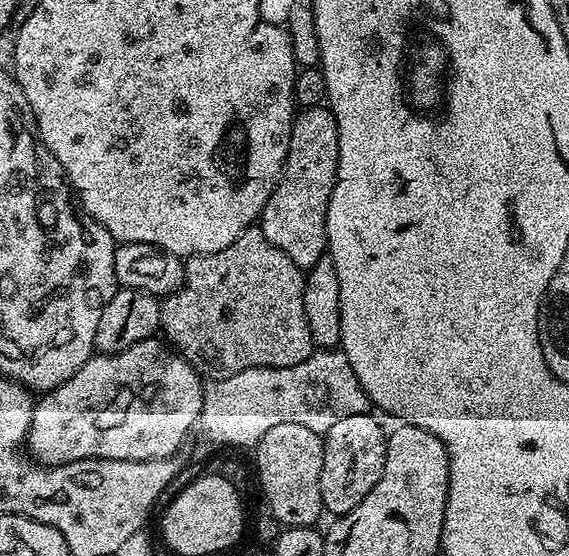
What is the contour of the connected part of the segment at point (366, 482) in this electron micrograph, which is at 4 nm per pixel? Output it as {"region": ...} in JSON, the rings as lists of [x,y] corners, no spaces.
{"region":[[[373,414],[340,417],[332,429],[324,433],[324,465],[320,469],[320,497],[322,506],[331,516],[352,513],[380,481],[386,460],[387,428],[382,428],[372,417]]]}

